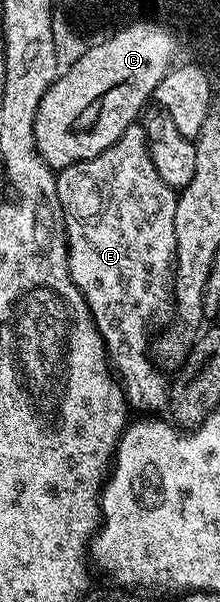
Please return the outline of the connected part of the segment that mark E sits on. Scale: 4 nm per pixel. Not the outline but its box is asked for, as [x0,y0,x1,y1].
[56,124,177,415]

